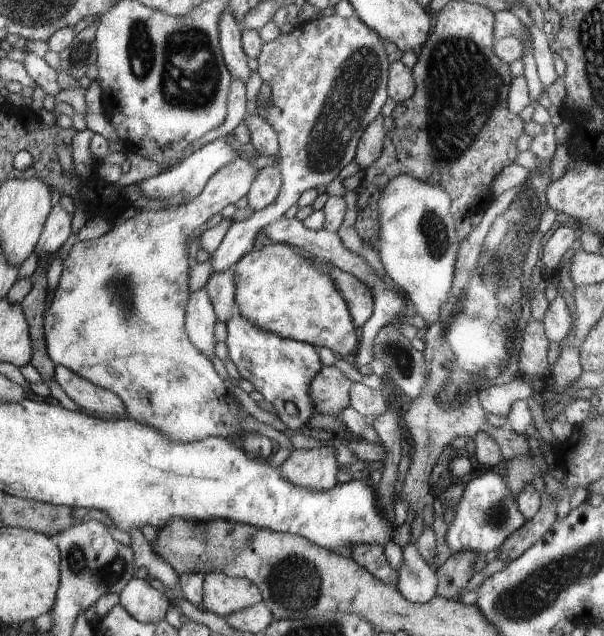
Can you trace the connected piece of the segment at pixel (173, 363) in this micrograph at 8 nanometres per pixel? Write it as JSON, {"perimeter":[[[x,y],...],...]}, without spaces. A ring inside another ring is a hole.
{"perimeter":[[[241,156],[235,157],[231,163],[221,167],[209,179],[203,191],[195,199],[187,202],[185,205],[171,210],[143,211],[135,217],[124,221],[121,225],[113,225],[105,235],[101,235],[97,239],[91,239],[90,241],[77,240],[71,248],[67,259],[63,261],[63,275],[61,275],[61,280],[55,290],[55,297],[53,297],[51,305],[49,305],[44,314],[46,351],[55,366],[67,367],[70,371],[76,372],[77,375],[83,376],[84,379],[91,381],[98,387],[113,391],[115,395],[124,401],[130,419],[136,420],[137,423],[143,423],[143,425],[149,425],[149,427],[155,427],[157,431],[163,431],[165,437],[173,439],[173,441],[189,443],[189,441],[199,441],[199,439],[205,439],[205,437],[223,437],[223,439],[234,441],[237,433],[239,433],[239,429],[241,429],[239,427],[239,415],[243,413],[241,403],[235,399],[235,395],[231,393],[227,383],[217,374],[212,361],[203,353],[200,353],[200,349],[192,341],[189,341],[191,337],[187,337],[188,331],[185,327],[185,315],[187,314],[189,302],[189,289],[187,289],[187,281],[189,281],[187,239],[191,237],[189,233],[193,233],[207,219],[220,213],[228,205],[235,205],[239,199],[248,195],[253,183],[255,183],[255,179],[257,179],[259,171],[263,171],[263,168],[259,169],[255,166],[254,158],[244,159]]]}

